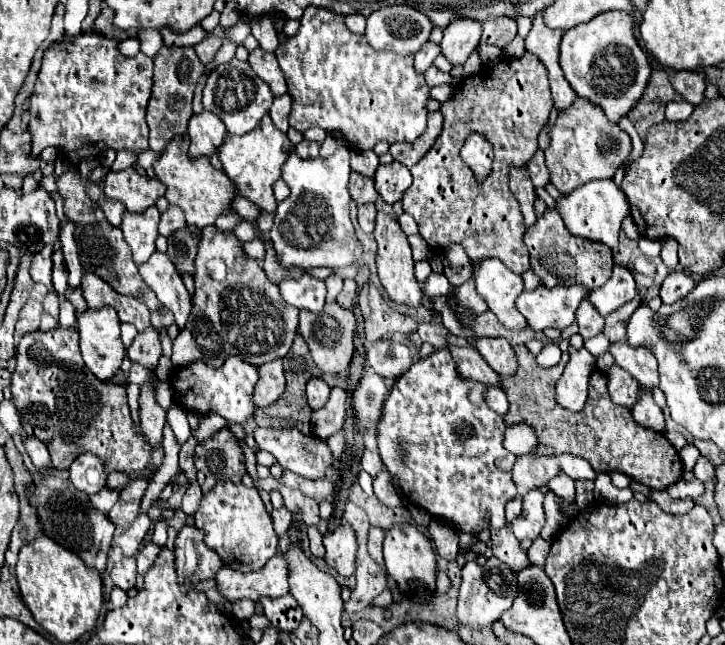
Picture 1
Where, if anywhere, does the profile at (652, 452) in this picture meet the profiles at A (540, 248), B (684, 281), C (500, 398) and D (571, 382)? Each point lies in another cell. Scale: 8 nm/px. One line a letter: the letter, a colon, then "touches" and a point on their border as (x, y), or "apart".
A: apart
B: apart
C: touches (507, 401)
D: touches (587, 389)

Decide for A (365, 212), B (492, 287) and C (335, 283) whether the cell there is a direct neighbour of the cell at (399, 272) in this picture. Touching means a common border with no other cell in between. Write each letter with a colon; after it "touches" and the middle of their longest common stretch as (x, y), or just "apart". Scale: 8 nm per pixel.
A: touches (374, 221)
B: apart
C: apart

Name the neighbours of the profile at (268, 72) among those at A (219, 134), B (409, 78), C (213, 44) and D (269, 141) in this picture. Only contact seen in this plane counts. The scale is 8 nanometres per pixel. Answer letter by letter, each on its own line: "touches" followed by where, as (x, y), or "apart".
A: apart
B: touches (281, 71)
C: apart
D: apart

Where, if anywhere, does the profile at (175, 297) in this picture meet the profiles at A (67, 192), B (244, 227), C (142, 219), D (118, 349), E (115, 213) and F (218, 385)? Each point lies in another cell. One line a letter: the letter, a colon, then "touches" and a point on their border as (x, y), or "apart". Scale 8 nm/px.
A: touches (155, 294)
B: apart
C: touches (148, 259)
D: apart
E: apart
F: apart

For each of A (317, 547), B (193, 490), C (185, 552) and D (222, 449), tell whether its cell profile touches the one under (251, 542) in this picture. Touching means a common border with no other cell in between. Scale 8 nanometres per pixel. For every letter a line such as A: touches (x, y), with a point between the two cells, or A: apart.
A: apart
B: touches (199, 503)
C: touches (207, 545)
D: touches (222, 481)

